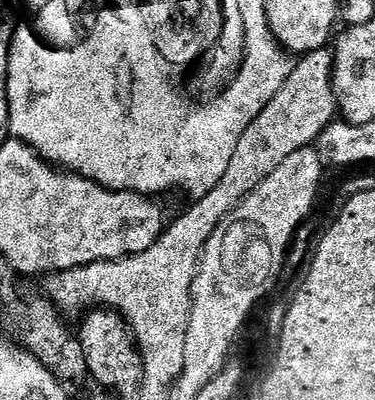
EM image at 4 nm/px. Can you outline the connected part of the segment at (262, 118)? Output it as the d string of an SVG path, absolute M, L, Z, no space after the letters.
M328 47L320 48L314 52L304 53L298 60L301 61L296 61L292 65L289 76L282 79L281 87L267 104L266 109L255 118L255 122L251 122L251 126L247 126L247 130L243 130L243 138L239 138L239 146L235 146L235 154L231 154L231 166L227 166L227 174L223 174L223 178L206 196L196 197L189 210L172 225L170 223L145 252L127 258L98 261L75 267L77 276L73 276L73 269L67 269L50 273L44 279L46 281L44 295L62 315L79 316L92 309L110 309L121 316L137 346L140 344L151 346L155 344L153 342L155 338L157 340L175 338L171 346L173 348L183 346L190 312L193 277L203 248L218 223L229 212L235 211L269 177L271 170L275 170L275 166L283 162L283 158L291 158L291 154L295 154L299 149L310 147L317 142L321 132L335 120L332 51Z

